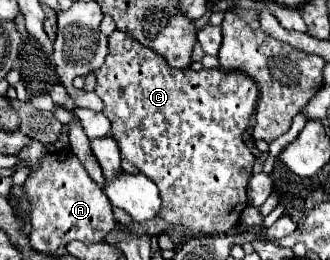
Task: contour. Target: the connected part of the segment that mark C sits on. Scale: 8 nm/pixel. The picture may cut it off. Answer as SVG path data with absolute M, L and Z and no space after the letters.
M112 32L110 52L100 70L94 70L96 76L96 94L104 102L104 116L112 124L112 138L118 142L122 156L132 162L142 174L154 180L162 194L162 210L158 218L148 228L130 228L138 234L160 234L170 224L182 224L192 232L204 234L222 234L232 230L242 210L248 206L246 186L250 172L240 172L242 168L252 170L254 156L246 148L242 134L250 124L250 116L258 104L258 86L256 82L236 70L200 70L194 72L170 68L156 52L138 44L132 36L122 32Z

